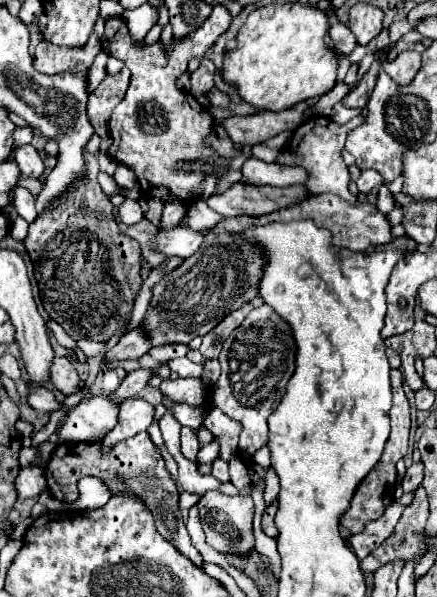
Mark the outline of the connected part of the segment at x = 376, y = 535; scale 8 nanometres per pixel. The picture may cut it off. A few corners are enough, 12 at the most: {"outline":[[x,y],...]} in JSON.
{"outline":[[413,492],[393,500],[379,520],[369,522],[349,542],[359,560],[393,532]]}

